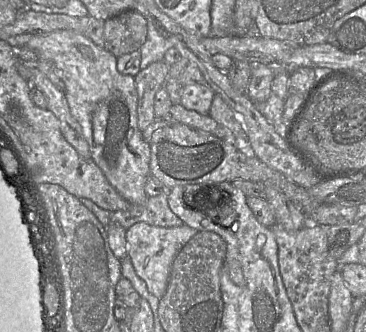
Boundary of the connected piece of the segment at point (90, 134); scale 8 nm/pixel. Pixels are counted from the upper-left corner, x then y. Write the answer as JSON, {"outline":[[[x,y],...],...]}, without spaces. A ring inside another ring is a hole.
{"outline":[[[57,30],[36,35],[25,46],[36,54],[34,66],[64,93],[72,116],[82,128],[82,134],[89,145],[93,162],[125,200],[133,205],[143,205],[148,199],[144,188],[150,175],[151,149],[138,129],[138,95],[135,78],[121,74],[117,70],[116,56],[104,47],[97,46],[84,34],[72,30]]]}

